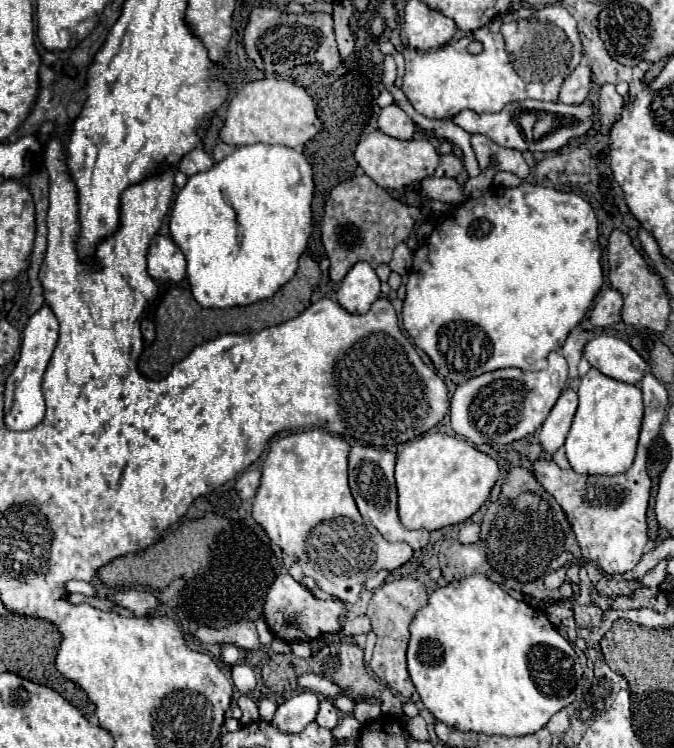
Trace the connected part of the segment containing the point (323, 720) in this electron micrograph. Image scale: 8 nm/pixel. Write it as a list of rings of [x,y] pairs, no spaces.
[[[320,696],[320,712],[316,714],[316,722],[318,722],[320,726],[324,726],[324,728],[330,728],[330,730],[336,728],[338,716],[336,716],[336,708],[334,708],[332,700]]]

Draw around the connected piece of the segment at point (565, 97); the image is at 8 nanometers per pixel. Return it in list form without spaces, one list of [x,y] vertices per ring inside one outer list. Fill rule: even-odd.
[[[582,62],[562,84],[558,100],[562,104],[582,104],[588,96],[592,88],[592,80],[590,80],[590,68]]]

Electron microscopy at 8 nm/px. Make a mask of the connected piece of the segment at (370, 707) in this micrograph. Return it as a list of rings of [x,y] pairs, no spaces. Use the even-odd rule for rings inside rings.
[[[356,702],[354,708],[354,718],[362,724],[370,724],[382,716],[382,710],[378,704],[368,704],[368,702]]]

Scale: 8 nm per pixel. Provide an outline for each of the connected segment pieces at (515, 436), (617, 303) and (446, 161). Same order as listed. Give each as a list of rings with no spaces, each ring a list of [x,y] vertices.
[[[550,352],[548,368],[540,372],[502,368],[470,378],[464,384],[458,384],[454,390],[450,400],[450,426],[458,436],[466,438],[474,446],[488,444],[494,450],[500,450],[516,440],[530,436],[544,424],[546,416],[566,386],[566,378],[568,366],[564,356],[558,352]]]
[[[606,290],[596,300],[596,304],[590,312],[590,322],[596,328],[612,326],[620,320],[620,310],[622,310],[622,296],[616,290]]]
[[[446,154],[446,156],[440,158],[440,164],[438,164],[434,174],[436,176],[450,176],[450,178],[454,178],[454,176],[458,176],[462,172],[462,168],[464,168],[464,164],[462,164],[460,158],[456,158],[454,154]]]

